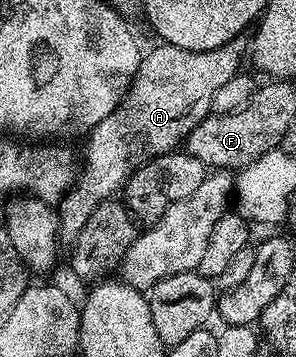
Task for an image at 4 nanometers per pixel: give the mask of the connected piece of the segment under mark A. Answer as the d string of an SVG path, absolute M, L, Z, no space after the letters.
M239 35L233 40L226 41L217 49L189 50L185 52L176 46L158 44L151 51L144 53L139 59L139 67L131 81L131 87L125 92L125 96L101 120L101 124L94 126L89 131L86 139L87 151L81 154L81 169L70 190L59 199L57 209L59 212L59 241L63 244L73 244L77 236L81 236L81 228L85 228L93 208L101 204L106 198L115 198L126 187L127 181L133 177L136 170L142 168L147 162L159 158L163 154L172 153L178 144L186 143L189 132L213 112L212 104L214 93L218 91L233 76L240 73L249 50L249 40L246 35Z

